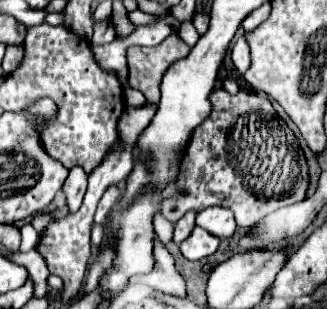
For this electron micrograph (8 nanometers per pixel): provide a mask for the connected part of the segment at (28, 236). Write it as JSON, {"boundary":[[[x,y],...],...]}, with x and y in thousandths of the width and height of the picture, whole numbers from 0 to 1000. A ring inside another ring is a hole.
{"boundary":[[[73,725],[67,738],[61,738],[61,751],[67,751],[67,796],[61,796],[61,816],[86,816],[92,803],[110,803],[110,790],[116,790],[116,757],[110,757],[110,744],[92,731],[92,725]]]}

